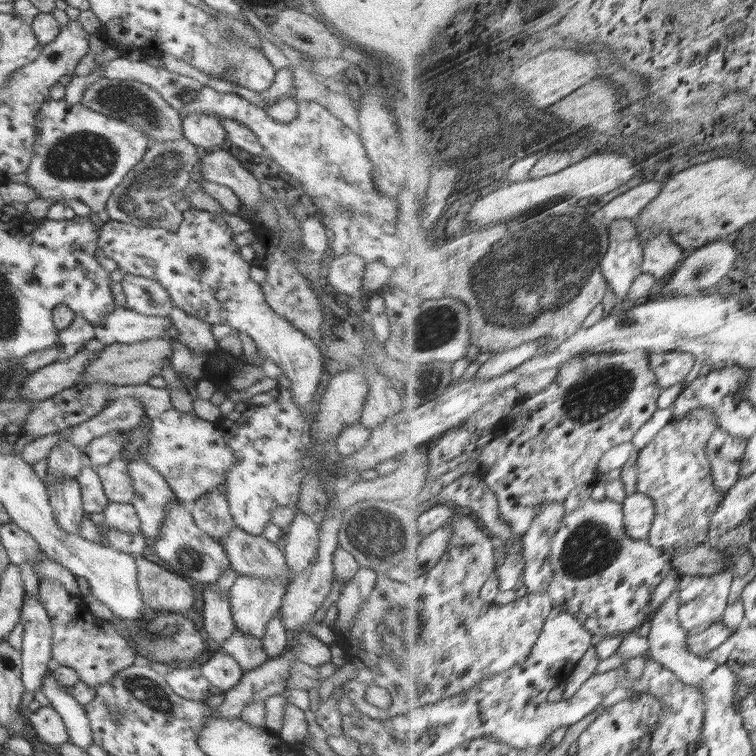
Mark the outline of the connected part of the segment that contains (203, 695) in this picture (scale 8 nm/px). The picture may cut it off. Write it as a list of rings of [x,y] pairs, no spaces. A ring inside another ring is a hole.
[[[192,665],[190,668],[176,668],[165,674],[165,680],[170,688],[182,698],[193,701],[205,701],[210,696],[222,694],[216,686],[212,686],[209,680],[206,680],[198,665]]]

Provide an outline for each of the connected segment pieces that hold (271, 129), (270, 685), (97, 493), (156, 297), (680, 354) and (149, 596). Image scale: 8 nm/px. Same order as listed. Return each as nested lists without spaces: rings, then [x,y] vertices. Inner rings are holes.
[[[122,57],[110,62],[104,62],[101,65],[98,62],[96,63],[94,70],[98,71],[101,69],[101,74],[105,78],[138,80],[151,86],[169,106],[172,106],[179,113],[184,113],[184,116],[189,114],[205,114],[211,117],[224,116],[225,118],[236,120],[236,122],[244,124],[244,126],[248,126],[256,134],[256,138],[258,138],[260,144],[266,150],[271,162],[284,172],[290,173],[295,187],[300,186],[302,194],[300,194],[299,198],[320,209],[320,214],[323,215],[322,224],[326,227],[329,225],[330,230],[332,230],[332,236],[334,236],[334,240],[330,244],[330,247],[335,252],[334,257],[352,253],[361,256],[366,263],[378,261],[389,266],[391,269],[406,264],[406,250],[404,250],[406,248],[404,244],[406,243],[398,240],[396,236],[396,224],[394,224],[398,210],[396,210],[396,206],[394,206],[392,200],[380,198],[380,194],[374,192],[372,182],[370,182],[370,170],[372,170],[372,166],[370,166],[370,162],[366,158],[366,152],[364,152],[364,148],[362,148],[362,144],[358,140],[358,134],[336,119],[320,104],[313,101],[299,100],[297,101],[297,114],[294,120],[290,123],[280,123],[270,118],[265,109],[253,106],[250,102],[240,98],[240,96],[216,92],[216,90],[199,83],[194,78],[181,76],[180,74],[176,74],[176,72],[169,72],[167,69],[154,68],[154,66],[148,66],[148,64],[142,61],[132,62]]]
[[[285,652],[278,658],[268,658],[262,665],[246,671],[240,680],[227,690],[223,703],[216,711],[224,717],[240,717],[246,703],[252,699],[265,701],[269,696],[286,690],[290,663],[298,659],[295,653]]]
[[[85,464],[78,473],[77,481],[80,485],[82,507],[85,514],[102,513],[109,504],[104,495],[103,486],[95,469]]]
[[[124,273],[120,282],[126,307],[148,316],[169,316],[174,304],[170,294],[152,278]]]
[[[671,350],[652,353],[652,368],[658,375],[664,390],[680,384],[691,376],[696,368],[697,356],[688,351]]]
[[[141,555],[134,556],[133,560],[137,567],[137,586],[151,611],[190,613],[194,590],[184,577],[160,568]]]

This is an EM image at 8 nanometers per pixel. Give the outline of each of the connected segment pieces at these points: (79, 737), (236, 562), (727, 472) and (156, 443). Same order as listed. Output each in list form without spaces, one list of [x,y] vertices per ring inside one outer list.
[[[50,670],[42,678],[42,686],[42,692],[51,702],[51,706],[63,718],[69,742],[82,750],[90,748],[94,742],[92,742],[90,722],[86,718],[84,708],[72,698],[72,694],[65,691],[62,684],[58,684],[56,676]]]
[[[233,528],[218,541],[230,562],[229,566],[242,576],[279,578],[291,582],[293,576],[287,570],[283,553],[274,543],[261,536],[247,534],[242,528]]]
[[[722,428],[710,438],[706,454],[712,462],[716,488],[720,492],[727,494],[740,481],[749,442],[750,440],[738,438]]]
[[[175,407],[168,408],[168,410],[159,413],[157,416],[152,416],[152,422],[150,423],[149,450],[144,459],[162,474],[174,496],[185,504],[192,505],[200,496],[214,489],[225,492],[226,473],[234,465],[234,454],[232,454],[232,448],[222,438],[222,432],[217,428],[216,423],[204,420],[194,412],[178,411]]]

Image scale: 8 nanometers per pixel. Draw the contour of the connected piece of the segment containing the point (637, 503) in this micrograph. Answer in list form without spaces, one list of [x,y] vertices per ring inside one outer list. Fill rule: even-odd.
[[[637,492],[628,497],[623,504],[627,534],[633,540],[649,539],[657,516],[655,501],[646,494]]]

